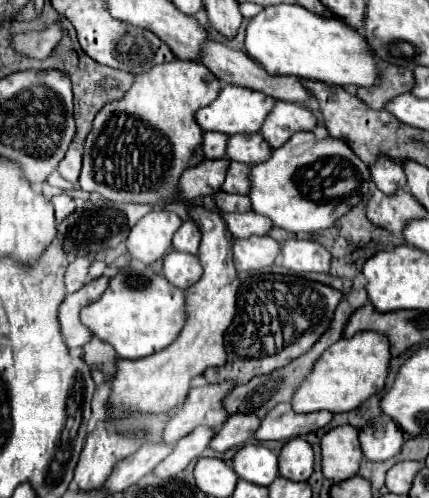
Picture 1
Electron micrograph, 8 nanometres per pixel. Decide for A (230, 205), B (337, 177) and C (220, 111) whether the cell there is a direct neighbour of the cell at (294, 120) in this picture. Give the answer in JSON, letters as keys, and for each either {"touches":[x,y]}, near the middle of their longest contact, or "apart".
{"A":"apart","B":{"touches":[292,135]},"C":{"touches":[266,117]}}

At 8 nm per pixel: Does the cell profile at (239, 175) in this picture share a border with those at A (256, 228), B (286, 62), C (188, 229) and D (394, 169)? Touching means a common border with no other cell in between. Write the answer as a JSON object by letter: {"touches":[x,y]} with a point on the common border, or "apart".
{"A":"apart","B":"apart","C":"apart","D":"apart"}

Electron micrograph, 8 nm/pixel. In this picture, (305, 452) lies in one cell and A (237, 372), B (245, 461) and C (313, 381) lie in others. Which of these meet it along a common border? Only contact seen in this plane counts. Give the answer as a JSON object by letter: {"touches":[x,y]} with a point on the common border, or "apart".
{"A":"apart","B":{"touches":[278,465]},"C":"apart"}

